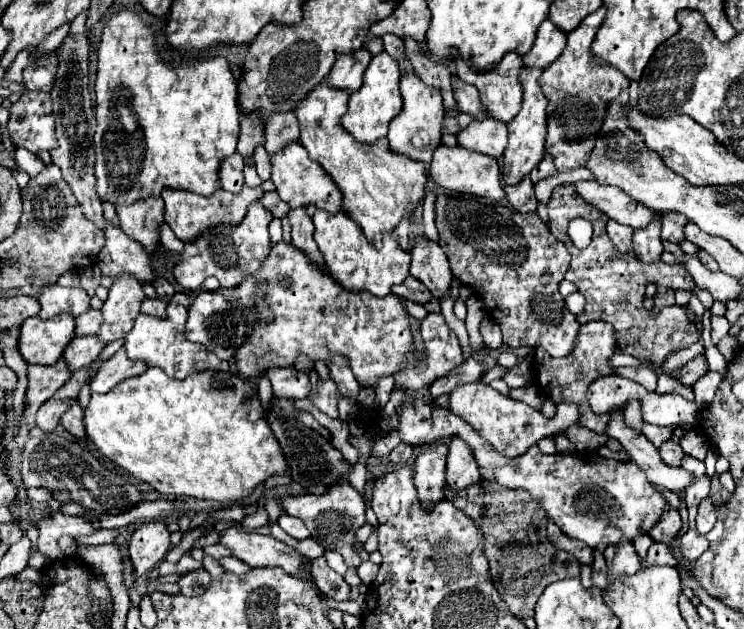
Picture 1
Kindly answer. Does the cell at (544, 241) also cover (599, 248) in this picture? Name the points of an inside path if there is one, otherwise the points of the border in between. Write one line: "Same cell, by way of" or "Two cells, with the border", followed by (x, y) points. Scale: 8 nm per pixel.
Two cells, with the border (548, 225), (548, 229), (556, 237), (559, 237), (560, 241), (564, 242), (564, 245), (566, 245), (567, 250), (570, 252), (571, 261), (567, 278)

